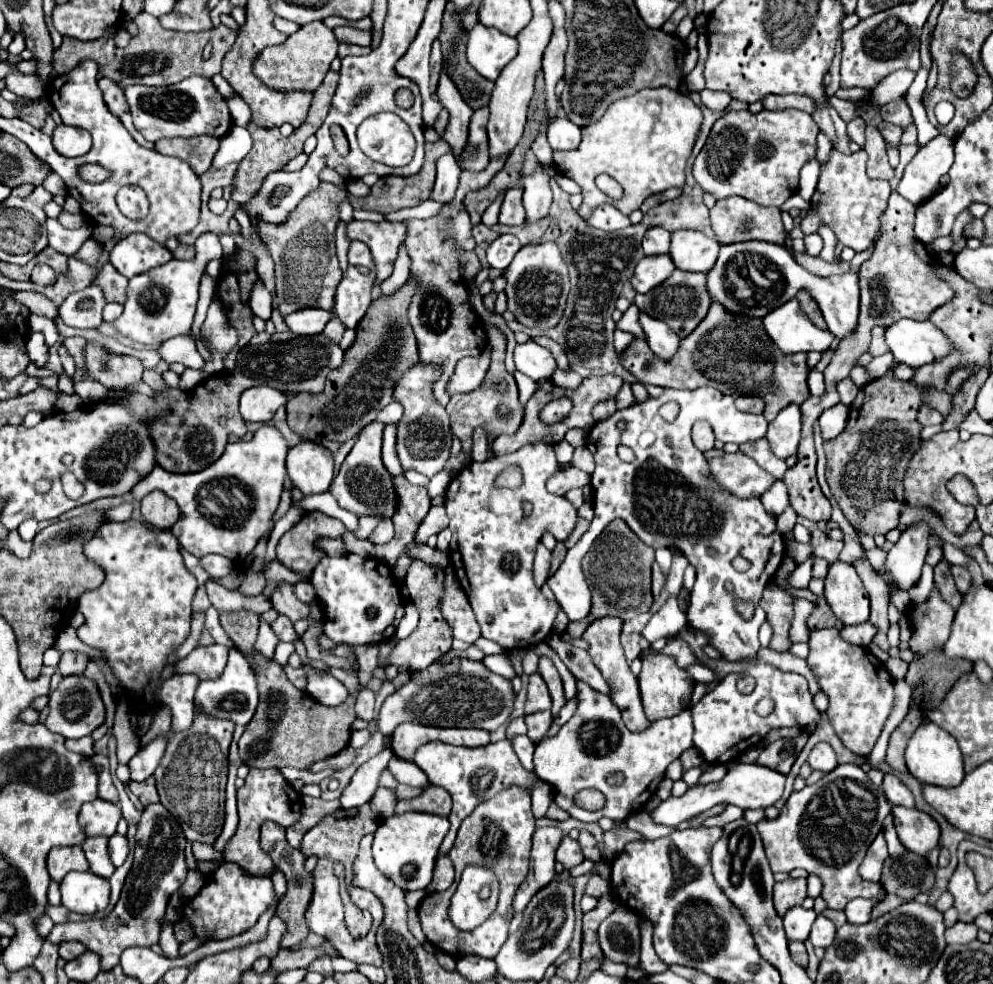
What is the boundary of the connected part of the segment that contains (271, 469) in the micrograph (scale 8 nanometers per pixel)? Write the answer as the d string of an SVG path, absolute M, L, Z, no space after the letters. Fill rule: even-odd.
M261 426L249 442L239 440L227 444L223 456L209 468L195 474L169 474L163 472L163 468L155 468L155 472L135 484L129 494L133 500L141 500L151 490L165 492L177 502L181 510L181 518L171 528L171 532L187 552L199 558L205 554L221 554L237 564L243 564L247 554L255 548L257 540L273 528L271 516L277 510L283 492L287 450L287 440L275 426ZM201 488L215 496L217 504L225 512L223 518L213 516L203 504L199 504ZM235 500L239 504L235 504Z

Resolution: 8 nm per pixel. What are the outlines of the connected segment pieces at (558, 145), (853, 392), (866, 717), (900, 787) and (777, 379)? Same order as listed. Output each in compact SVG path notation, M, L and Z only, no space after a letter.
M555 118L549 124L547 140L553 150L573 150L581 142L581 130L567 118Z
M845 378L845 380L837 382L837 392L839 392L839 396L841 396L841 402L843 402L845 406L849 406L849 404L855 400L859 388L853 384L851 378Z
M825 628L811 632L807 664L817 678L821 692L829 698L825 714L835 734L853 754L869 756L895 704L895 680L883 668L883 662L879 662L869 648L847 644L839 636L839 630Z
M885 774L883 778L883 790L885 790L885 796L891 804L895 806L905 806L905 808L915 808L915 800L913 800L913 794L911 790L899 780L899 776L895 774Z
M713 300L709 314L699 326L679 342L679 350L671 360L659 360L645 340L633 342L633 346L621 356L621 364L629 370L641 384L655 384L663 388L695 390L701 386L713 386L721 392L731 392L731 396L751 394L763 396L767 420L773 420L779 410L787 404L801 404L809 398L805 364L807 354L785 354L775 344L771 344L769 334L763 330L761 318L751 318L745 314L729 312L721 302Z

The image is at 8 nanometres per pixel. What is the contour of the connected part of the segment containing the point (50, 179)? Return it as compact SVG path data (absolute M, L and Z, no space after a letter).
M53 172L47 174L47 180L43 182L43 188L45 188L47 192L51 192L51 194L65 194L65 184L63 184L63 180L61 180L57 174L53 174Z

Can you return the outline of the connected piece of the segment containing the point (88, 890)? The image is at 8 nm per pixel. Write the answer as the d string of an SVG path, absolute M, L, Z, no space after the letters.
M69 872L61 880L63 906L77 914L95 914L109 904L109 880L93 872Z

